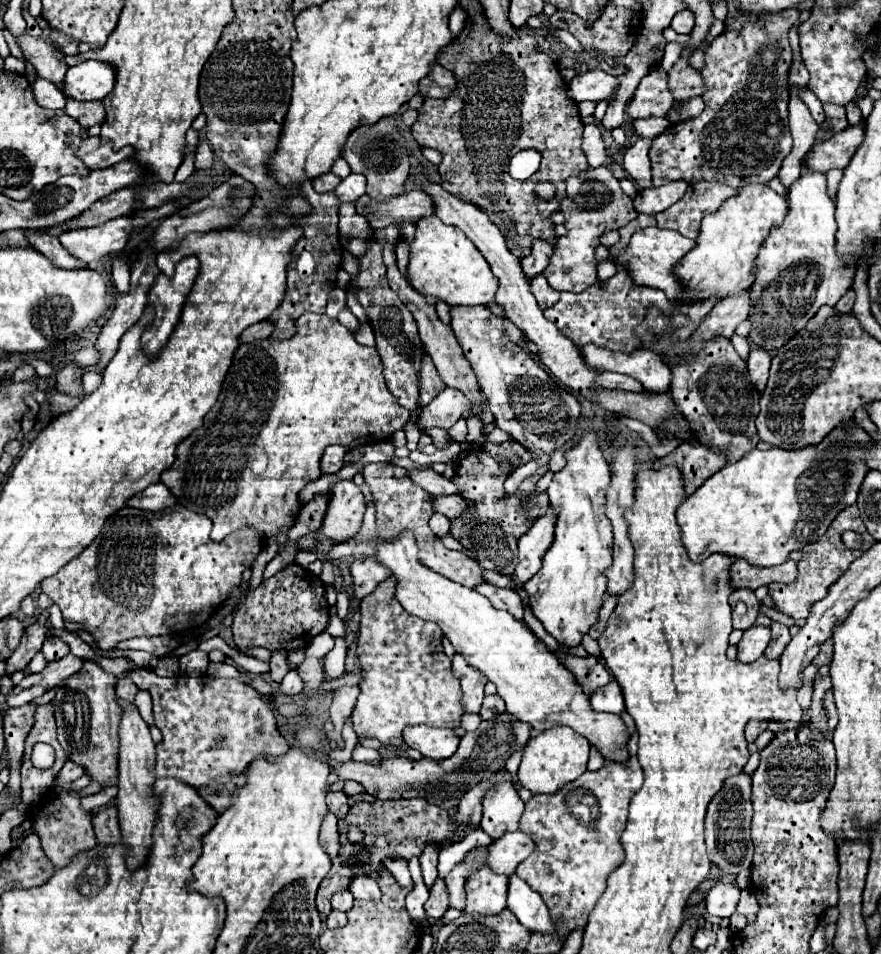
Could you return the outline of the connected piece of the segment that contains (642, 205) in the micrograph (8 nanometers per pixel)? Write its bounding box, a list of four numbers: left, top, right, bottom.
[634,181,688,215]

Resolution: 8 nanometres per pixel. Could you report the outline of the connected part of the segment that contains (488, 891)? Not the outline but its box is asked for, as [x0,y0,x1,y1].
[464,847,508,915]

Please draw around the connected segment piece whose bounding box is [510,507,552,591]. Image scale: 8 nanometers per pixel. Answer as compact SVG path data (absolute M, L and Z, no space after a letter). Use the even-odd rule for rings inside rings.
M548 507L546 515L536 519L534 525L518 539L518 565L510 575L514 591L522 589L524 583L540 569L540 557L544 557L544 549L552 543L552 507Z

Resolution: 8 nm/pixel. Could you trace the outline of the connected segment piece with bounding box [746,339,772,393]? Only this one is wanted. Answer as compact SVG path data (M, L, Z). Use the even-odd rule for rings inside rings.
M750 341L750 357L748 357L748 373L750 373L750 379L754 383L754 387L762 393L764 387L766 387L766 381L768 381L768 371L770 371L770 361L772 361L772 355L764 349L764 347L758 347L754 341Z

